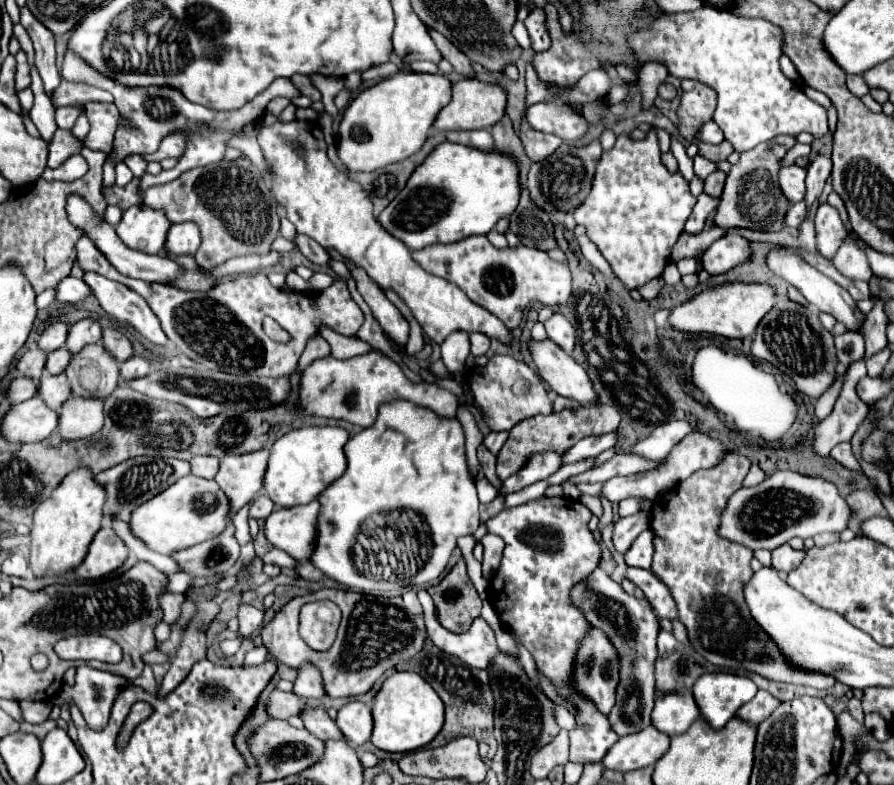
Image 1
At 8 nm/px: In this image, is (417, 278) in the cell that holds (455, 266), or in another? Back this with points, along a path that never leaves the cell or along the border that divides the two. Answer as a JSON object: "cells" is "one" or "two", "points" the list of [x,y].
{"cells":"two","points":[[413,259],[428,274],[439,276],[441,279],[455,284],[456,287]]}

